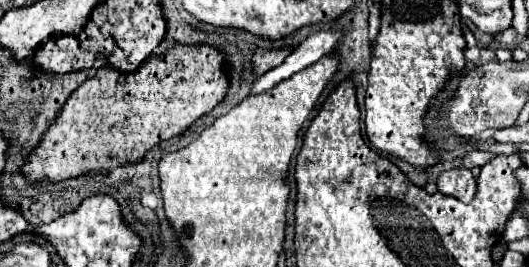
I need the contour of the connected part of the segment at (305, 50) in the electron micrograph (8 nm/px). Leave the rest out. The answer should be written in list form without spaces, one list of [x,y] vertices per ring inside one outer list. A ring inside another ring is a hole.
[[[323,29],[323,31],[317,31],[313,33],[307,41],[303,41],[279,67],[263,73],[261,77],[257,77],[251,85],[251,95],[261,95],[269,89],[273,89],[277,83],[289,79],[293,73],[317,63],[323,55],[329,55],[337,43],[341,33],[337,31],[329,31],[329,29]]]

